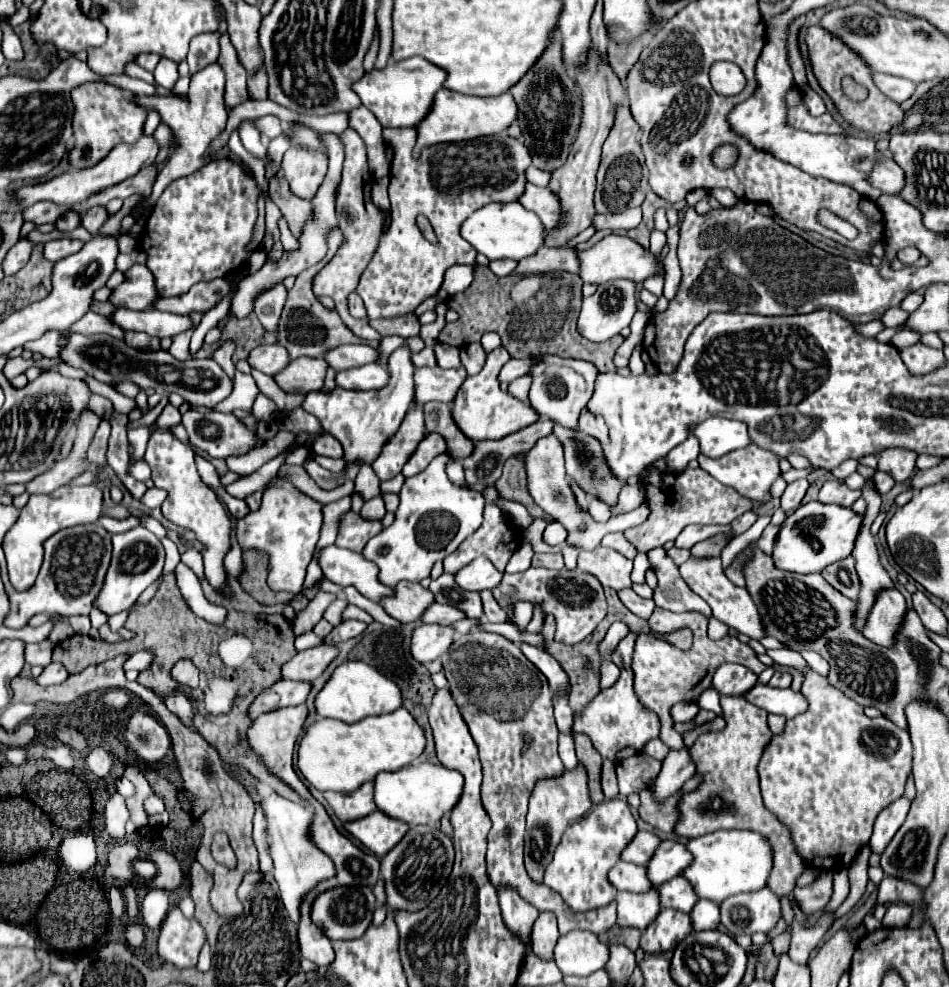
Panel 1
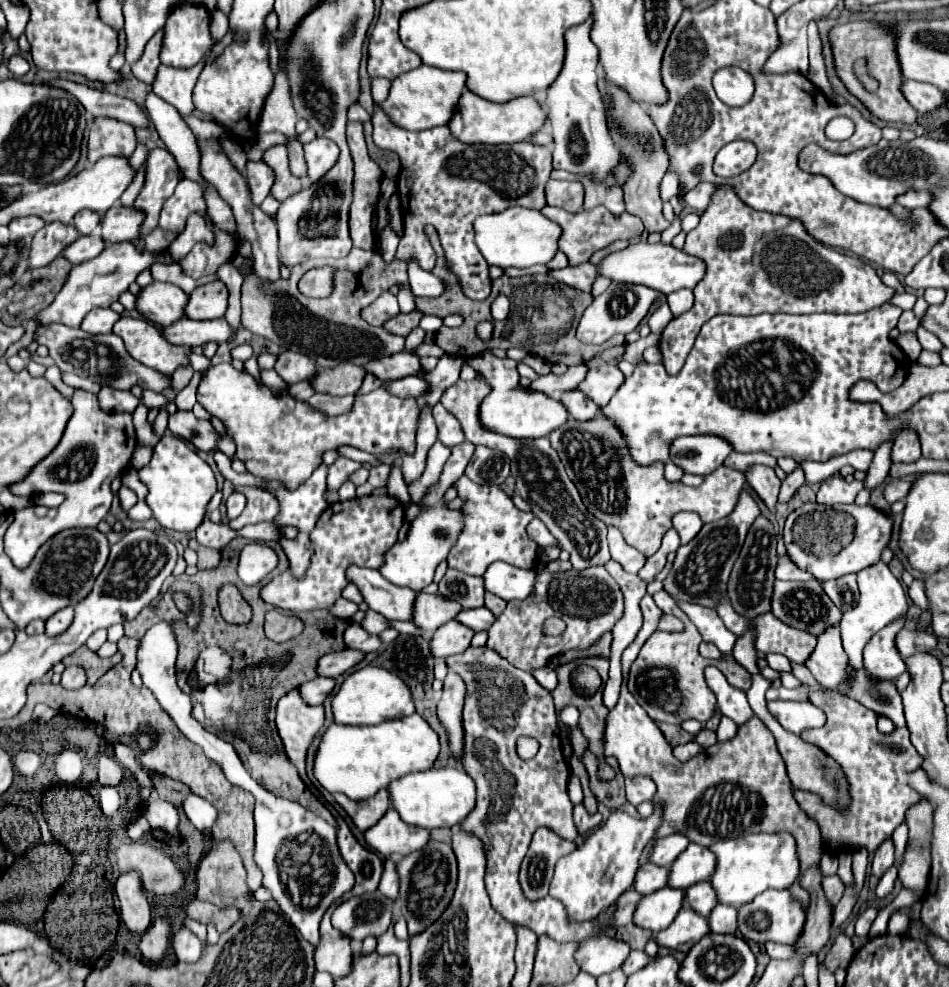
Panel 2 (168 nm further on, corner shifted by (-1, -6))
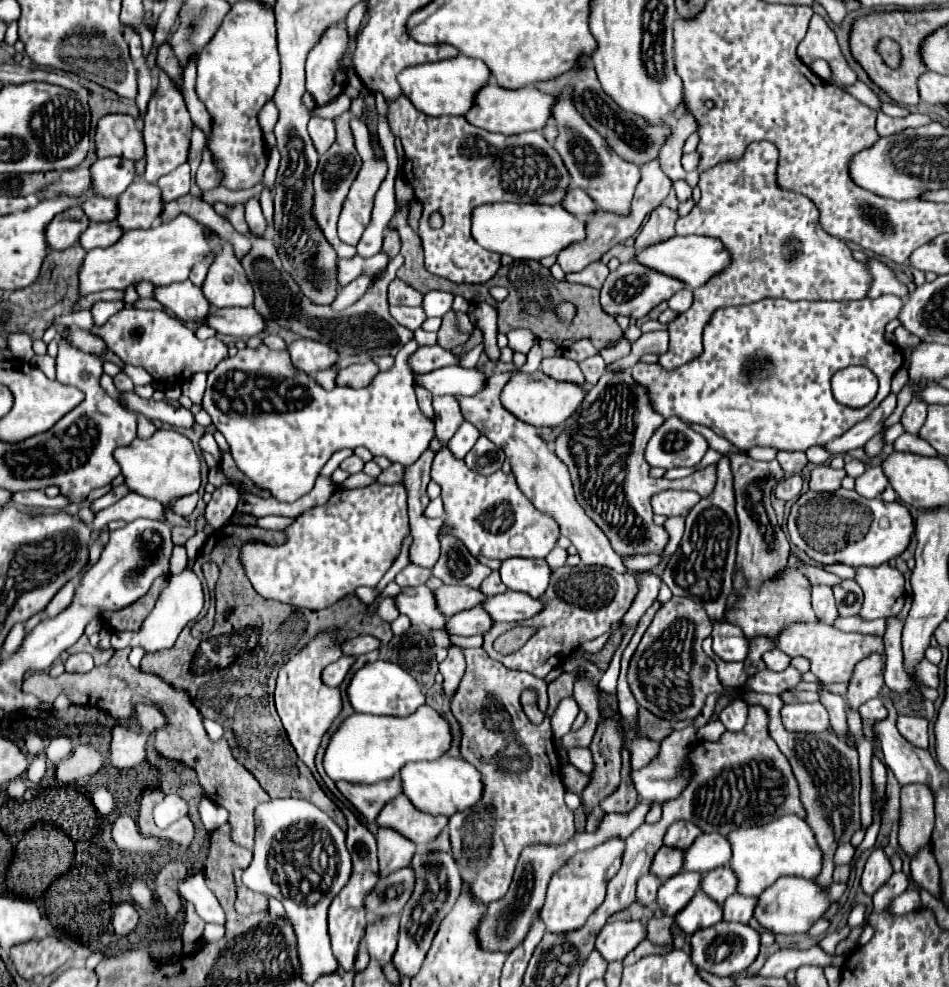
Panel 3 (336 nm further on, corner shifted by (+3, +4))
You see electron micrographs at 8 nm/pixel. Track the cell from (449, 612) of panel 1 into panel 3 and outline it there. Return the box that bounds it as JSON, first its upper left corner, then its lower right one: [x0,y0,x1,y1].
[480,590,540,622]

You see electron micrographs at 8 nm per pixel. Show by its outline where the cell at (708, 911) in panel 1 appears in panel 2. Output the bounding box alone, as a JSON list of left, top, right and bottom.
[708,904,738,934]

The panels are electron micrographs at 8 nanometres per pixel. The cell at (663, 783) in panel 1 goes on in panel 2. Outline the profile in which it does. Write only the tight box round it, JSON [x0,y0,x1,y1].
[550,806,660,922]

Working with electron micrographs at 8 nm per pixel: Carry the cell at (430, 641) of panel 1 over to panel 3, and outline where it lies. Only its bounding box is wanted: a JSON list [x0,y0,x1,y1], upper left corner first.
[446,608,492,636]

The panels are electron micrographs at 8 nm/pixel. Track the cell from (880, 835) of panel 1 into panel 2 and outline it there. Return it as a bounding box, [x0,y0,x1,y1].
[872,840,894,878]

